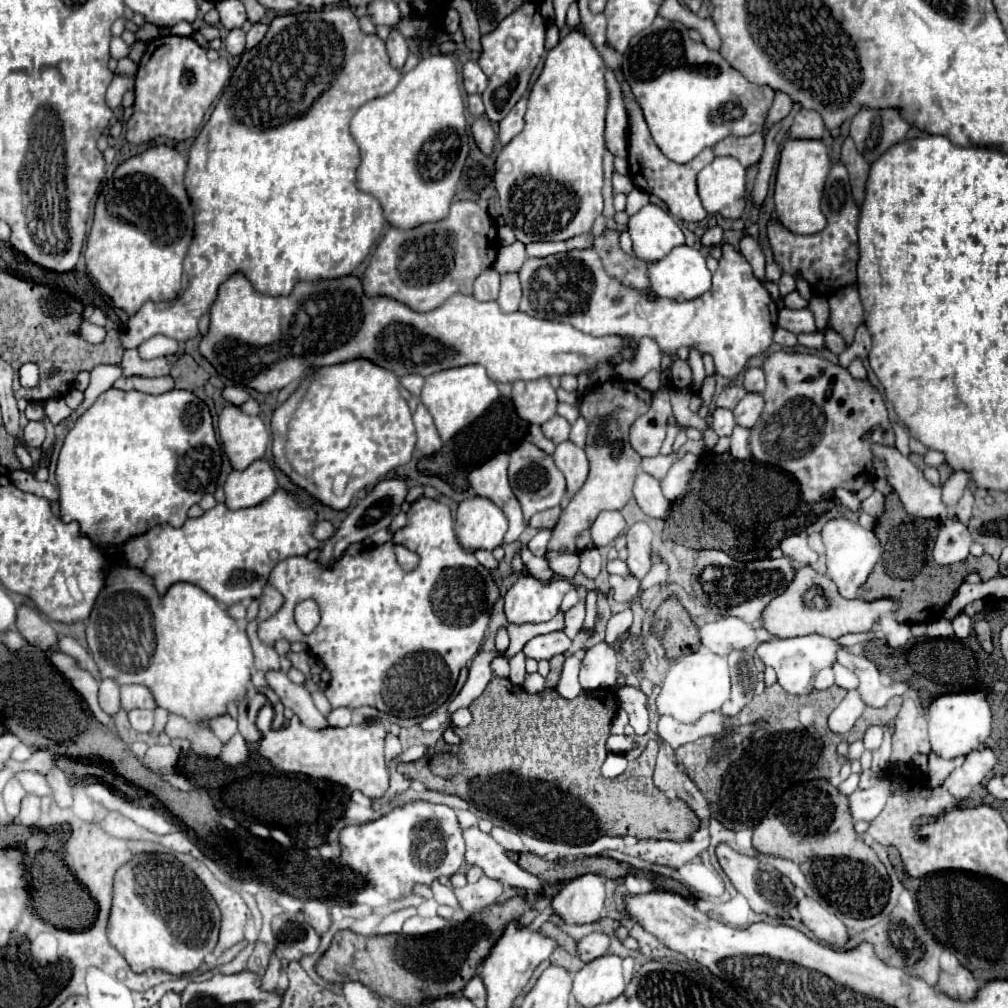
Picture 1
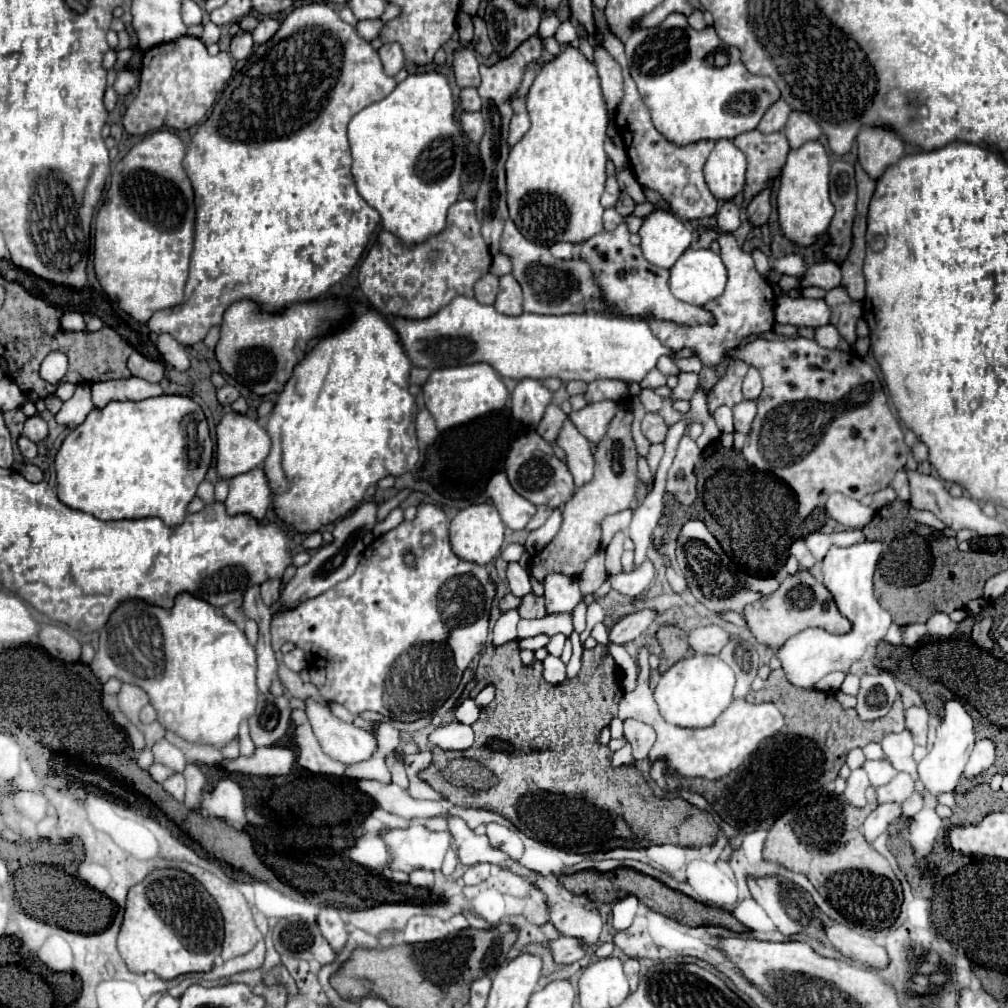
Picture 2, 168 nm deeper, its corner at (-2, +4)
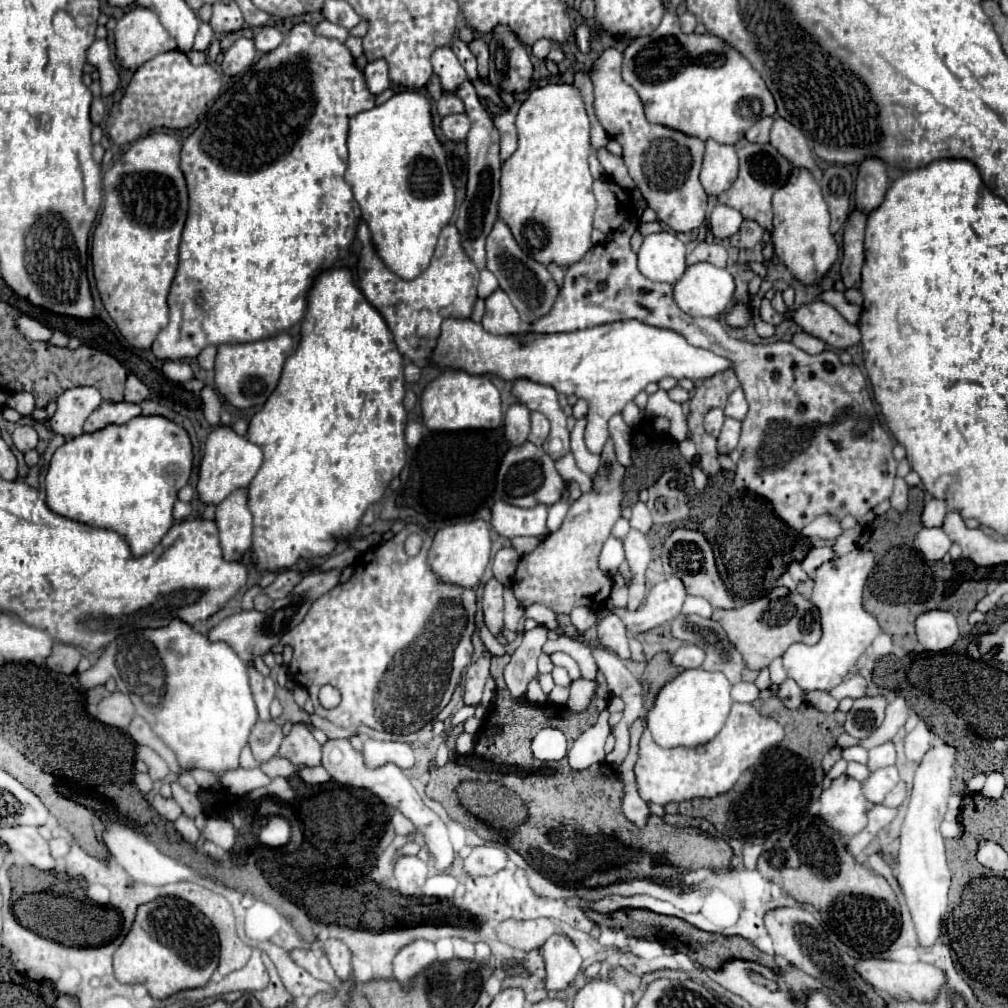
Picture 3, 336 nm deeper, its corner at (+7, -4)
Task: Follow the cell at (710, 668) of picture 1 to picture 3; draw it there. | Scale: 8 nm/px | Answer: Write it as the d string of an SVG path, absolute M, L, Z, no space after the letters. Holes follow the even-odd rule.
M685 669L669 685L661 687L655 703L645 713L647 729L653 741L661 747L697 747L711 741L723 727L731 709L731 685L723 673L709 673L705 669Z

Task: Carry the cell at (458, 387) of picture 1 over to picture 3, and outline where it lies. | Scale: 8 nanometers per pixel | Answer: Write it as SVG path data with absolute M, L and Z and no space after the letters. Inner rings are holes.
M445 371L433 379L421 393L421 411L429 431L495 429L503 421L499 389L489 377L473 377L465 371Z

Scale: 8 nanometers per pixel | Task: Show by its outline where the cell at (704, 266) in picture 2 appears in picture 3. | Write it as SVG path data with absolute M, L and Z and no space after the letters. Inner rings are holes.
M711 263L689 265L683 277L673 283L673 299L677 301L677 305L681 305L681 309L685 309L685 313L693 317L699 317L699 315L719 317L733 305L733 291L735 291L735 283L733 283L733 277L727 273L727 269L719 269Z

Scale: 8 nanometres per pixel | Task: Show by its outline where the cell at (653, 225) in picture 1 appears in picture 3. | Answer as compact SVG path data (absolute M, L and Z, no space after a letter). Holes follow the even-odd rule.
M671 231L651 233L643 237L637 257L641 273L651 281L675 283L687 267L685 245Z

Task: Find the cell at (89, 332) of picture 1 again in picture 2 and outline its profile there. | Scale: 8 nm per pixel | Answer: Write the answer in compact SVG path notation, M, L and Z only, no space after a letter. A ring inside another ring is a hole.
M64 313L60 317L60 325L66 331L84 331L86 329L86 323L84 323L84 319L82 319L80 313Z

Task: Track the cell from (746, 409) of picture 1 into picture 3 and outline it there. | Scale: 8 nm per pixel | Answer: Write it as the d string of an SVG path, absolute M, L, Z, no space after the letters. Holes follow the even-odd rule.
M727 417L721 429L721 435L717 439L717 451L731 453L739 443L739 435L741 435L741 421L733 421L733 417Z

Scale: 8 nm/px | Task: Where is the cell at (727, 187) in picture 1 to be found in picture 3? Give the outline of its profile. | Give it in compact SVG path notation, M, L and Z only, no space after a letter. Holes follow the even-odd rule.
M713 139L707 141L703 167L701 167L701 185L707 195L719 197L733 181L737 179L737 153L733 145L719 145Z

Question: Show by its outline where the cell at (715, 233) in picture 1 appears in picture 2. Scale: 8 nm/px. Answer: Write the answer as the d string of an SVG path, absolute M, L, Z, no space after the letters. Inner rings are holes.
M726 201L718 211L718 229L724 233L732 233L738 227L740 227L740 209L732 201Z

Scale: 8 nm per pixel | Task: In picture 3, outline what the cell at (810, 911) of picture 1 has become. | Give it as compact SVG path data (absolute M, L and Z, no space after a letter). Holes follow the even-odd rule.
M869 957L869 959L857 959L853 969L877 989L877 993L887 993L899 999L915 999L915 1001L931 1001L939 987L945 983L945 975L929 965L929 963L899 963L899 961L889 961L889 959L879 959L879 957Z

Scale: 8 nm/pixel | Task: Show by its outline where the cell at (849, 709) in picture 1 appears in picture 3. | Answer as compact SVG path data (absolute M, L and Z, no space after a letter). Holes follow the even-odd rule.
M811 691L807 693L807 701L817 707L823 713L833 713L837 709L837 699L833 699L829 693L825 691Z

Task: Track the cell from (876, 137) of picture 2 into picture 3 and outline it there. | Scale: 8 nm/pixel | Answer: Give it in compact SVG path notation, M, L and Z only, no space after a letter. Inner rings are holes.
M867 157L859 163L855 181L855 203L861 211L869 213L881 205L887 191L887 165L877 157Z

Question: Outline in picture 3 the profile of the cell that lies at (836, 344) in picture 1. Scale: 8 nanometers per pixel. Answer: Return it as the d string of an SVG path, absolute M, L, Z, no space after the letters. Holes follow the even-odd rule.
M803 331L793 335L793 343L795 343L799 349L803 349L805 353L809 353L809 355L817 355L817 353L825 351L825 343L823 343L821 339L817 339L817 337L809 335L809 333L803 333Z

